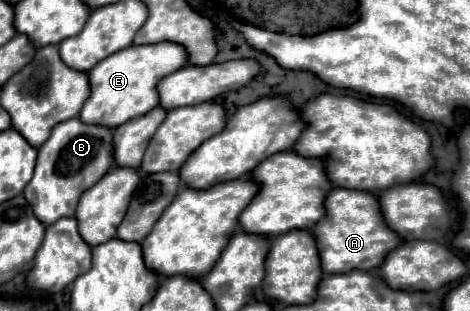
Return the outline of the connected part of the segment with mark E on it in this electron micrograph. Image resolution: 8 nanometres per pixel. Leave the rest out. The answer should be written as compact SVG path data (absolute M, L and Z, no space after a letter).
M157 42L151 46L129 46L119 50L89 72L91 96L87 98L79 118L85 124L101 124L109 128L139 118L159 104L155 82L171 74L171 70L181 70L183 66L187 66L187 50L183 50L177 42Z

